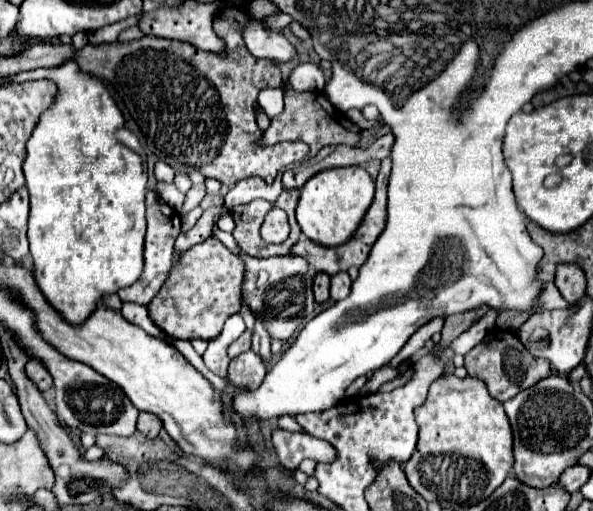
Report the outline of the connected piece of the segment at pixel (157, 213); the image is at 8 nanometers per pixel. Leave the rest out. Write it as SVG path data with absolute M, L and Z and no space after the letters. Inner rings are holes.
M156 191L146 193L146 221L148 221L148 231L146 231L146 245L144 245L144 275L140 281L136 281L132 287L126 287L118 293L122 303L138 303L138 305L148 305L154 295L160 291L164 281L170 275L172 269L172 245L176 237L180 235L180 217L178 213L166 205Z

